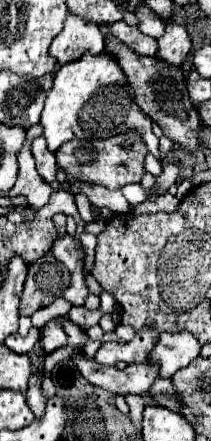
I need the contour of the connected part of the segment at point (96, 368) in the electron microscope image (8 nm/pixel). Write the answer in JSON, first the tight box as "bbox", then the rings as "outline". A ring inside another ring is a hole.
{"bbox":[72,354,160,394],"outline":[[[84,354],[72,356],[80,374],[94,386],[100,386],[114,394],[148,394],[152,382],[160,376],[160,366],[146,362],[146,364],[128,364],[124,370],[116,366],[102,366],[94,358]]]}

